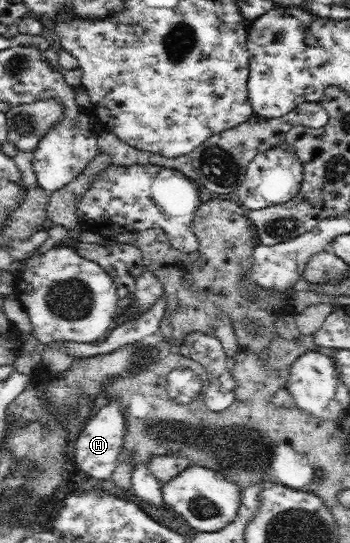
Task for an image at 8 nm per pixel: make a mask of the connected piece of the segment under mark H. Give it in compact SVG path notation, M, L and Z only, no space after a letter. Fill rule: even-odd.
M109 402L86 420L80 433L72 440L71 450L74 450L76 466L96 481L109 479L118 465L126 432L126 419L122 410L119 402Z

